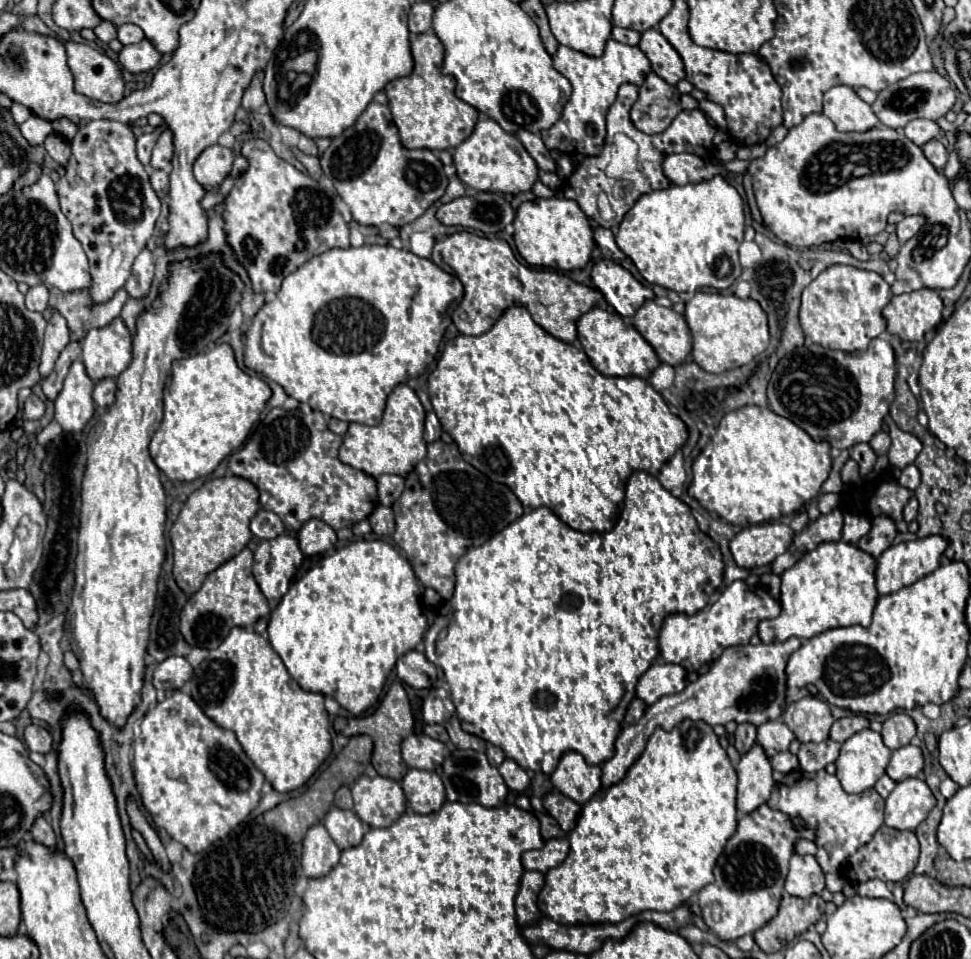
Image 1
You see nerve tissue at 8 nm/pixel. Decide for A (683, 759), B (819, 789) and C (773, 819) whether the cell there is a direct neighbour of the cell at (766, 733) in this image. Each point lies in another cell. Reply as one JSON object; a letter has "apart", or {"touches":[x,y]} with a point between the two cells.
{"A":"apart","B":"apart","C":"apart"}

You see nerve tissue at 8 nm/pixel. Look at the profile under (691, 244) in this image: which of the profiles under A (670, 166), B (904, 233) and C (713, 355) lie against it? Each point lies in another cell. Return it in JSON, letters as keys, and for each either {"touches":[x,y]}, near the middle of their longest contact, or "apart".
{"A":{"touches":[698,181]},"B":"apart","C":{"touches":[703,289]}}

